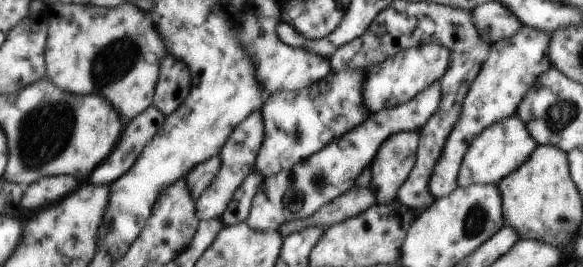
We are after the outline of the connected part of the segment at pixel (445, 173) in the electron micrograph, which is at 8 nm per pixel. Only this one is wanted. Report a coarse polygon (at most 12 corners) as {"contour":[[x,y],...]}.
{"contour":[[547,33],[490,44],[431,170],[434,199],[490,125],[516,115],[551,67]]}

